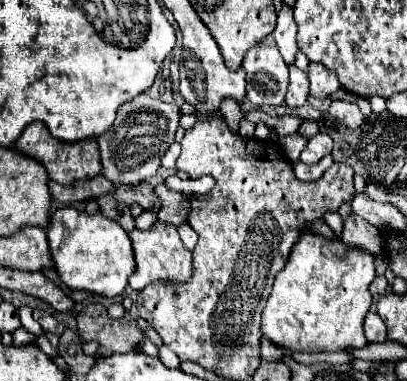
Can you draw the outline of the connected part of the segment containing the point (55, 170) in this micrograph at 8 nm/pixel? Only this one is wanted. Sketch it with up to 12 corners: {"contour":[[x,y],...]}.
{"contour":[[32,122],[16,150],[72,186],[102,172],[94,138],[60,142]]}

